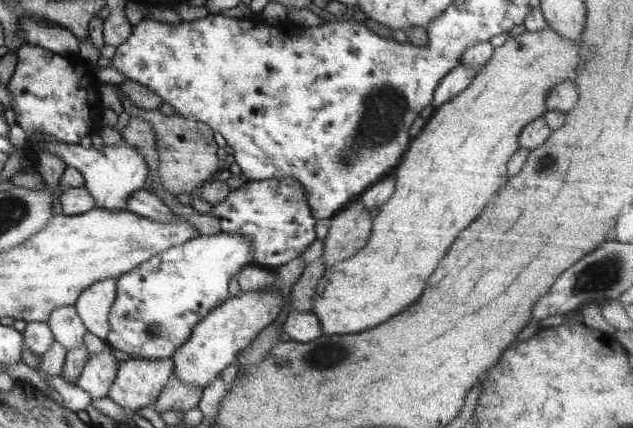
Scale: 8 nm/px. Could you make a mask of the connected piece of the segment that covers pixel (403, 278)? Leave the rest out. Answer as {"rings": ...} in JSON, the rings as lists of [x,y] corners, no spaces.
{"rings":[[[544,27],[543,31],[525,31],[517,37],[510,37],[502,47],[496,47],[491,59],[481,67],[478,76],[461,92],[448,103],[436,109],[425,124],[418,135],[410,140],[409,148],[404,152],[400,160],[400,164],[389,175],[394,176],[396,187],[390,196],[390,199],[379,208],[379,213],[372,220],[371,237],[366,245],[360,248],[352,257],[346,258],[336,264],[332,264],[330,268],[324,270],[324,275],[318,280],[314,292],[314,310],[313,314],[320,320],[323,333],[332,335],[332,333],[360,333],[366,329],[372,329],[380,323],[384,323],[386,319],[390,319],[392,315],[398,315],[402,309],[406,309],[408,305],[412,305],[424,291],[426,287],[426,279],[432,275],[432,271],[438,267],[440,259],[446,255],[446,251],[450,249],[450,245],[454,243],[454,239],[458,237],[458,233],[462,229],[466,229],[470,223],[476,221],[476,217],[480,215],[480,211],[492,201],[492,197],[504,187],[506,183],[506,163],[510,161],[510,155],[519,149],[519,133],[522,128],[532,120],[543,116],[547,110],[545,102],[548,96],[548,89],[556,86],[562,79],[566,79],[566,75],[572,75],[578,67],[580,67],[580,43],[567,41],[563,36],[557,35],[552,27]]]}

